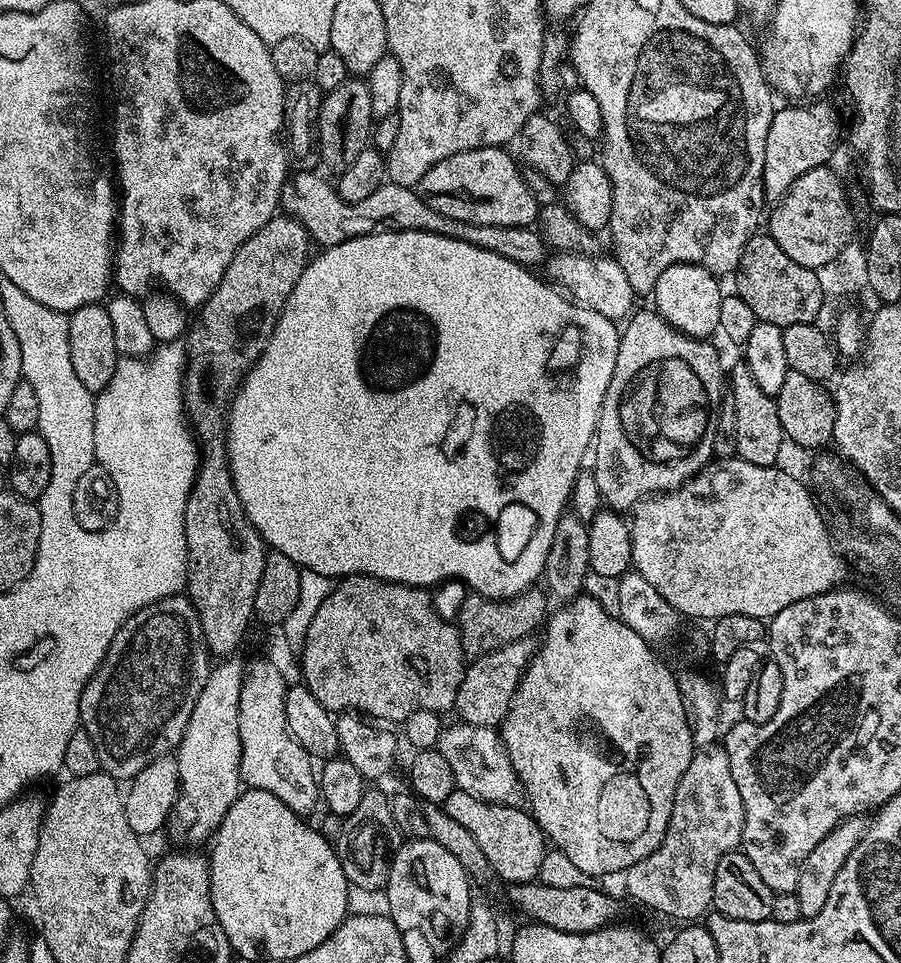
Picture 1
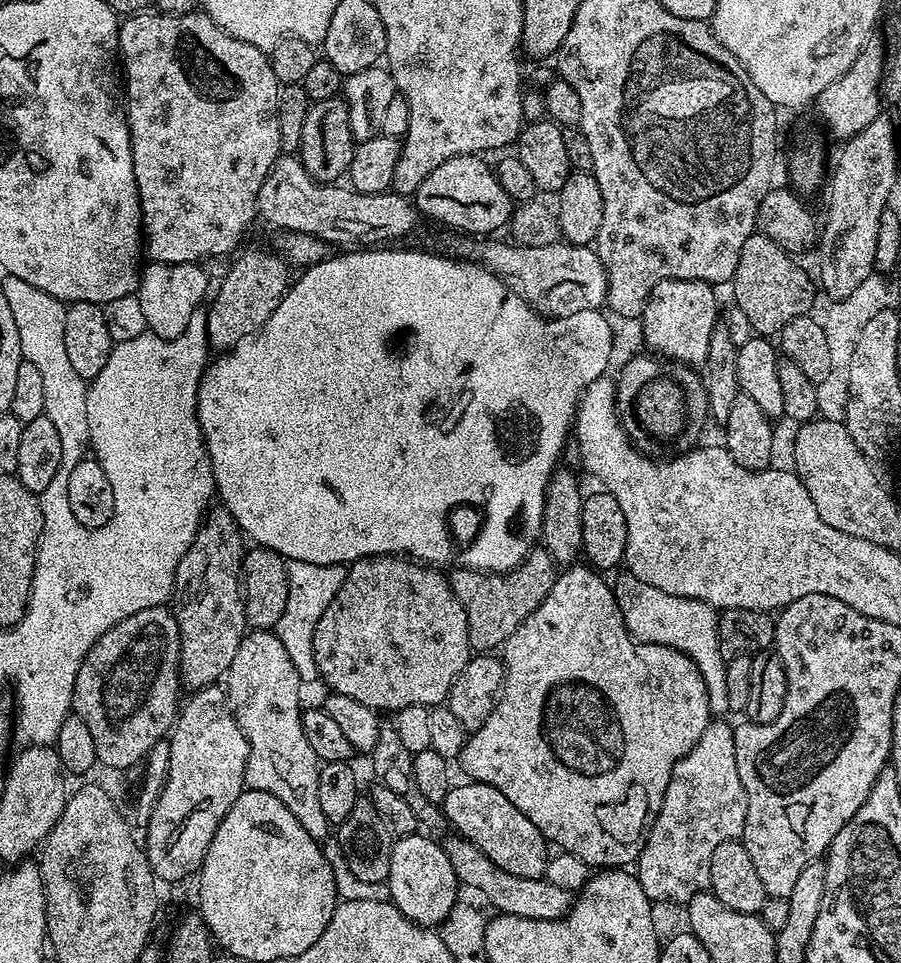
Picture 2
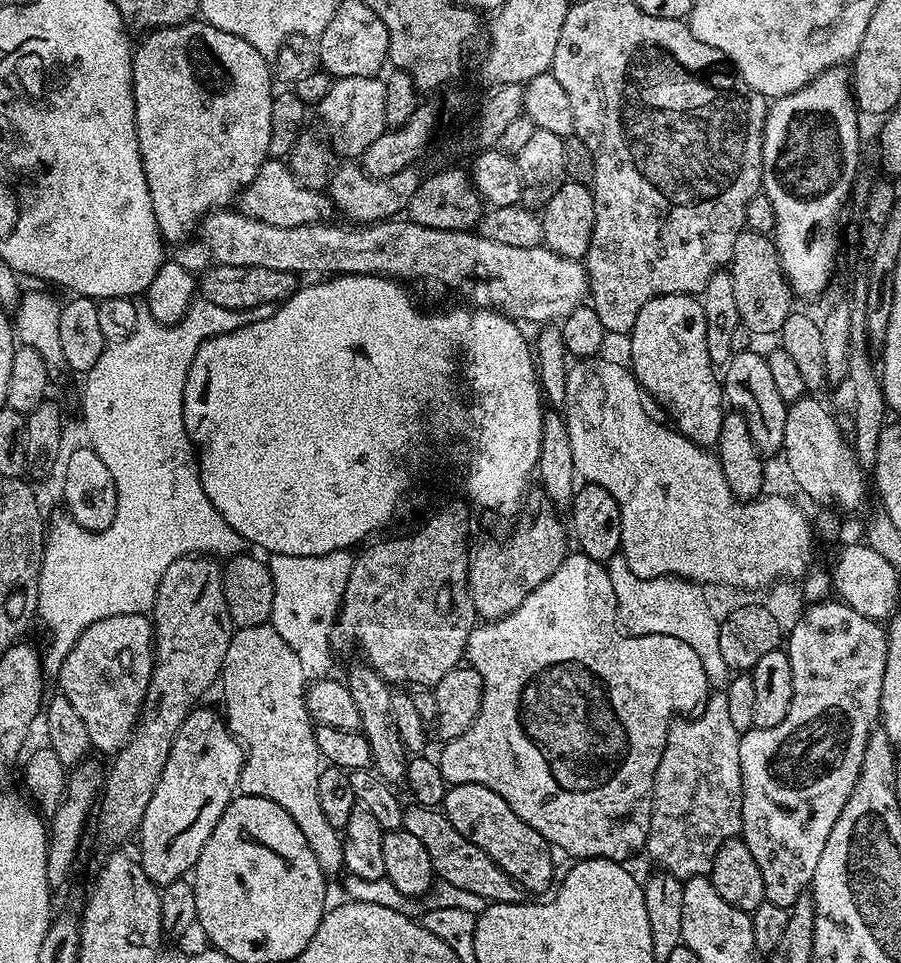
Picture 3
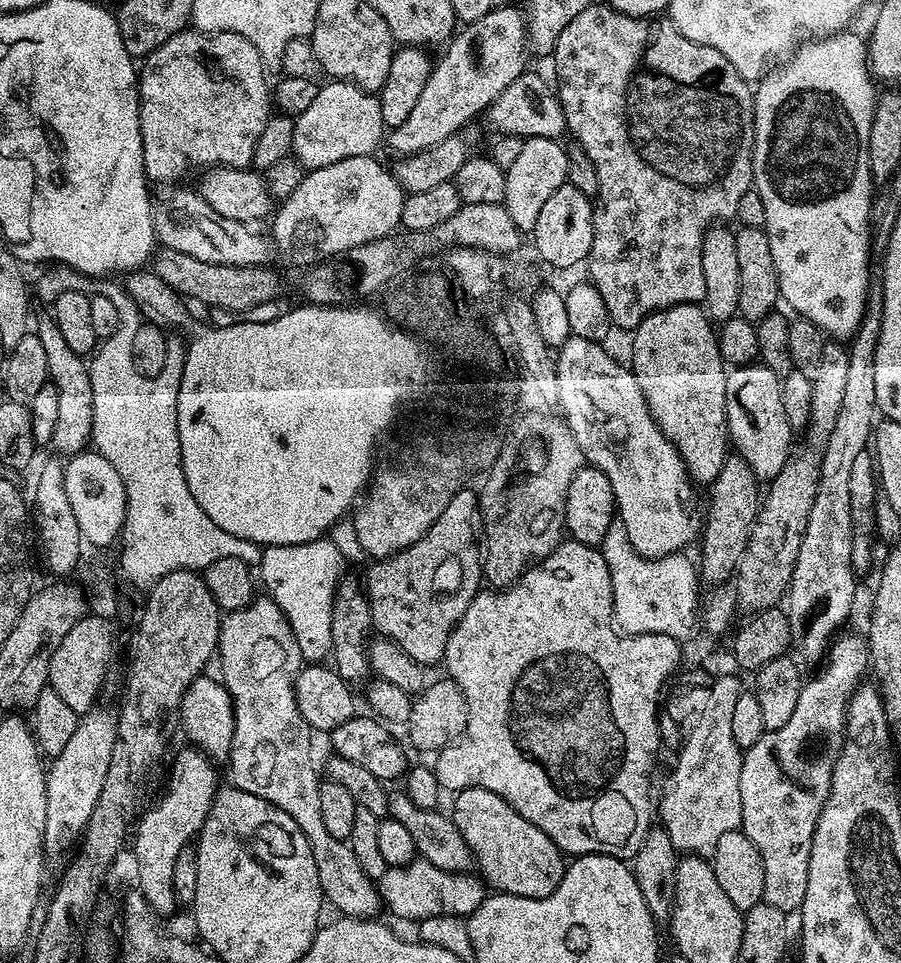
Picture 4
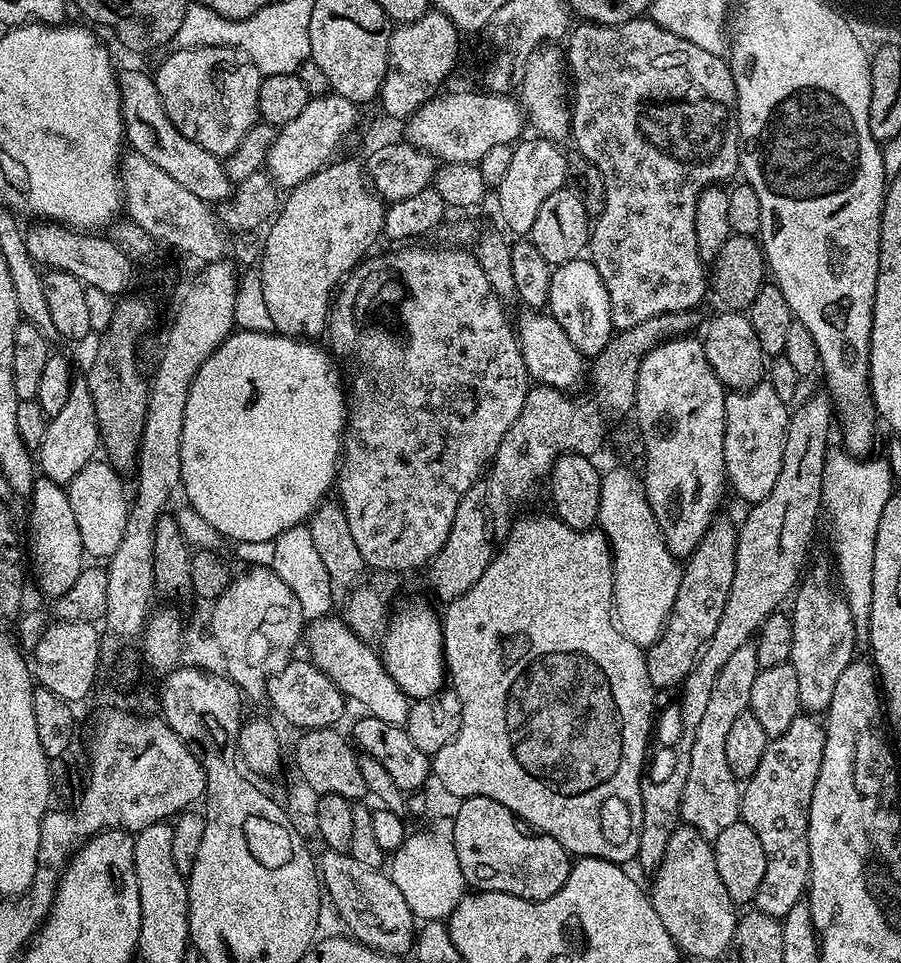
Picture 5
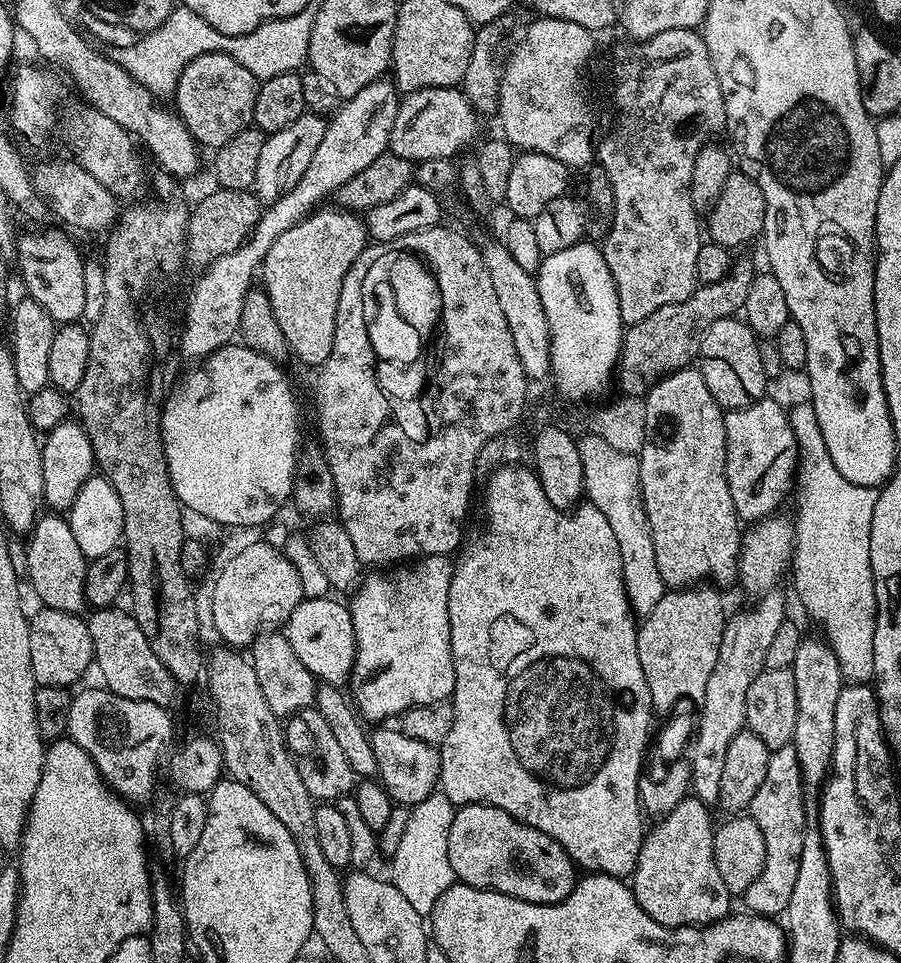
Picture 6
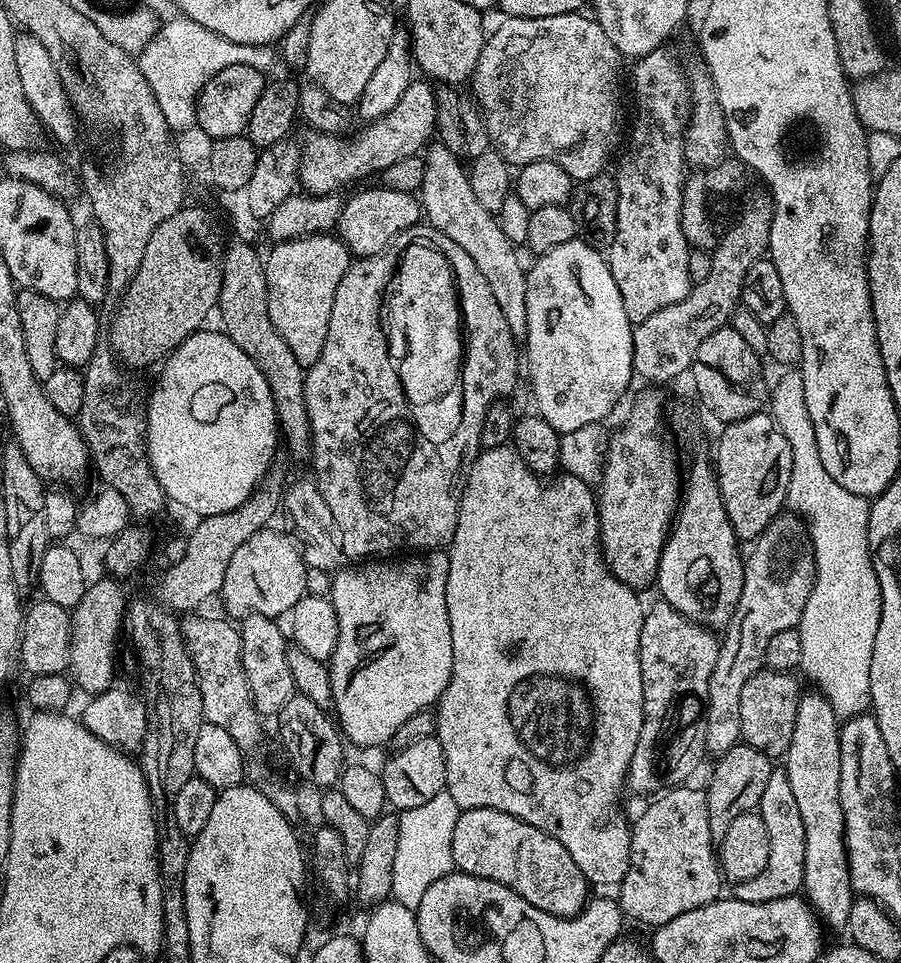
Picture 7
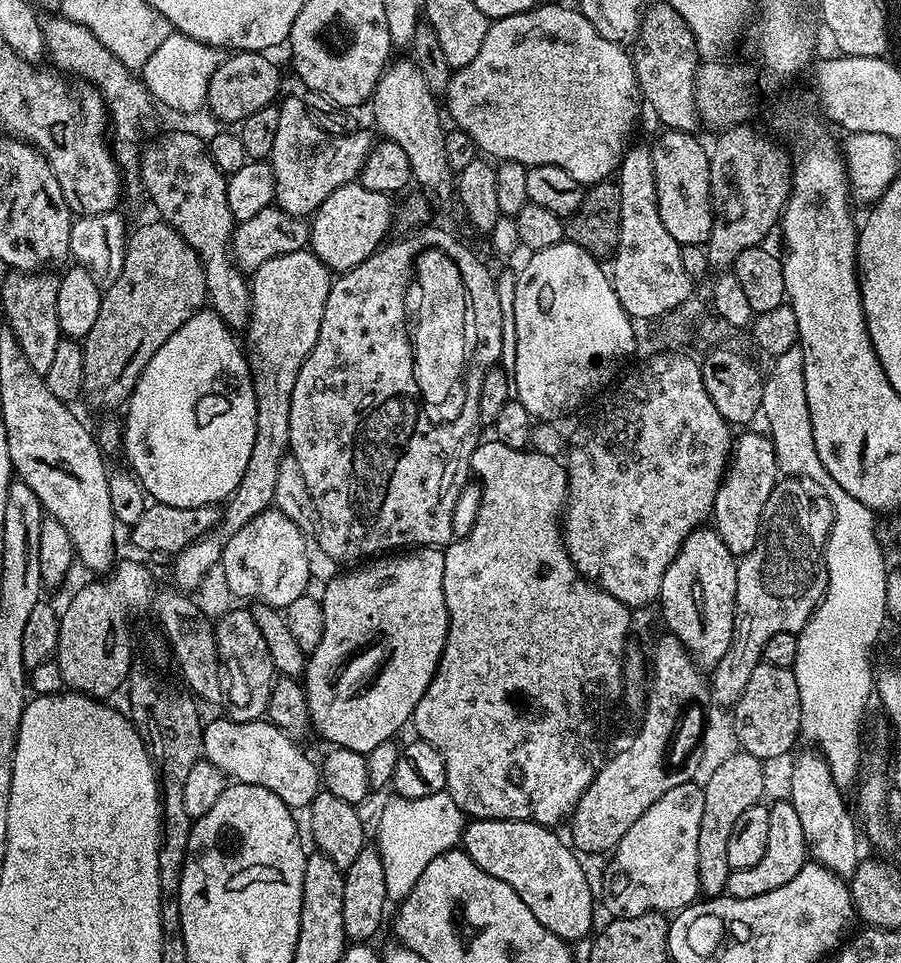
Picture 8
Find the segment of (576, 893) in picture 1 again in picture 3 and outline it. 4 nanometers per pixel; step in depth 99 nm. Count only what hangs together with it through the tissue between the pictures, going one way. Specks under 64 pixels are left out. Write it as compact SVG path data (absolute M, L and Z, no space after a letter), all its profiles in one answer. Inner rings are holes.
M417 804L409 805L403 814L403 831L418 838L426 852L430 854L435 875L460 890L470 890L470 894L478 894L478 898L497 904L518 904L525 899L526 893L506 870L502 870L482 850L482 846L474 846L464 834L454 829L454 824L443 814L441 809L424 808Z

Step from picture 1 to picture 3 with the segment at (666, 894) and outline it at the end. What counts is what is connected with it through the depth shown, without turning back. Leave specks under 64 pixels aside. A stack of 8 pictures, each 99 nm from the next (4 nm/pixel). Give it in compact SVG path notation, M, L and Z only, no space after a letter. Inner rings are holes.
M713 691L705 700L702 711L692 719L680 718L668 727L662 762L658 762L652 787L652 821L646 845L649 858L660 864L656 866L681 881L692 876L708 876L714 866L714 854L718 854L718 846L722 846L722 842L739 837L742 826L742 733L734 730L726 702L726 691Z

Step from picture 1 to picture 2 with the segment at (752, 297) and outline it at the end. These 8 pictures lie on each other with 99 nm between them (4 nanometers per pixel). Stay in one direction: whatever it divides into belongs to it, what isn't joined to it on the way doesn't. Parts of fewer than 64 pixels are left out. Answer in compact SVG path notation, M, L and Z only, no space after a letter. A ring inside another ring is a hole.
M759 234L746 238L746 242L742 246L742 254L738 254L738 270L734 270L730 289L732 288L732 296L736 299L733 300L735 307L740 308L742 314L746 314L753 333L765 338L775 337L782 330L782 326L786 326L786 322L794 322L794 318L807 316L813 311L812 303L816 300L816 292L818 293L817 285L814 283L813 277L812 280L808 277L807 270L792 260L795 259L774 242L770 242L770 238Z

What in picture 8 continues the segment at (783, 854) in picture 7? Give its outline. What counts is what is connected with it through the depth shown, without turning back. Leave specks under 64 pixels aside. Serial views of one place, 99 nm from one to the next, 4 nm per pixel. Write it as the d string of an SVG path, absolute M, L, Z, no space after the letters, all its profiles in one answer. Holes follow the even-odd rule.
M791 799L771 801L768 804L770 826L766 829L766 854L762 854L762 862L758 866L750 866L746 870L734 870L728 876L727 895L745 900L758 898L758 894L770 894L770 890L778 890L778 886L786 886L794 874L802 870L809 859L806 834L802 834L802 822L794 810Z

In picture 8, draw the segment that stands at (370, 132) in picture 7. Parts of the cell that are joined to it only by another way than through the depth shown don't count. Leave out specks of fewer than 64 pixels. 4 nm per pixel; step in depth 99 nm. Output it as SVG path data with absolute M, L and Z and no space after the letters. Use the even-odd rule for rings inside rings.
M299 95L286 96L278 104L278 135L274 138L274 150L270 157L272 173L276 178L274 204L288 215L308 218L315 213L318 206L322 206L322 202L326 202L326 198L330 198L330 194L334 194L334 190L338 190L338 186L353 183L359 177L366 158L372 153L374 139L372 140L370 133L359 130L353 130L347 136L326 134L326 130L322 130L308 117L303 99Z

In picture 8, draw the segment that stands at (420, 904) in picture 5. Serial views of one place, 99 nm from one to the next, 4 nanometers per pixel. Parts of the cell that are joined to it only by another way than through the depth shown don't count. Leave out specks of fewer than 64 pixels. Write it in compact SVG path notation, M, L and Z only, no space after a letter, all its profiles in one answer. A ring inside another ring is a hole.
M447 790L430 794L430 798L393 795L391 799L380 812L374 846L380 851L382 870L386 870L386 894L389 901L399 902L407 898L410 890L414 890L426 866L430 866L438 854L449 852L461 843L466 817Z

